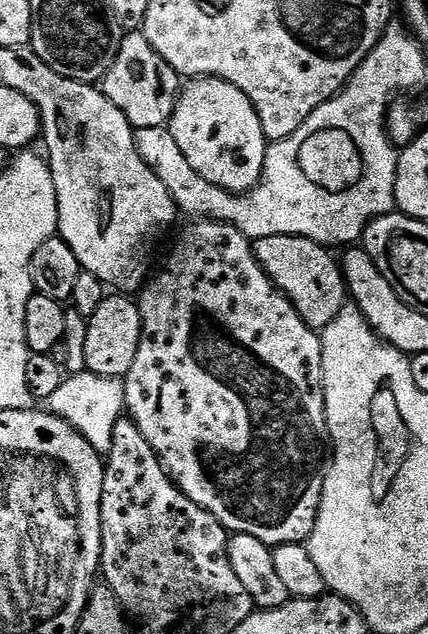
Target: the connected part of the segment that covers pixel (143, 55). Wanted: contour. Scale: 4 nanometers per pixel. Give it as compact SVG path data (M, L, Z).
M129 32L124 37L120 39L115 60L99 88L107 100L127 116L134 131L165 126L173 116L177 95L181 93L182 75L177 74L155 48L151 48L144 32Z

